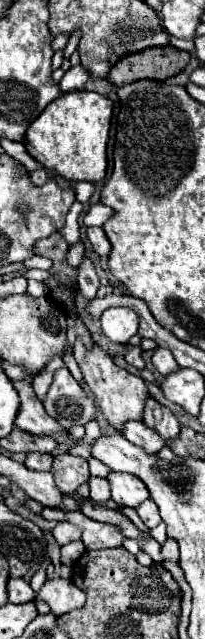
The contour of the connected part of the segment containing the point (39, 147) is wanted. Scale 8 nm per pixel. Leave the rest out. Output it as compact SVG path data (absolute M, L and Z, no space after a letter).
M65 92L53 100L25 134L27 152L67 180L101 182L107 170L107 140L113 102L97 92Z

